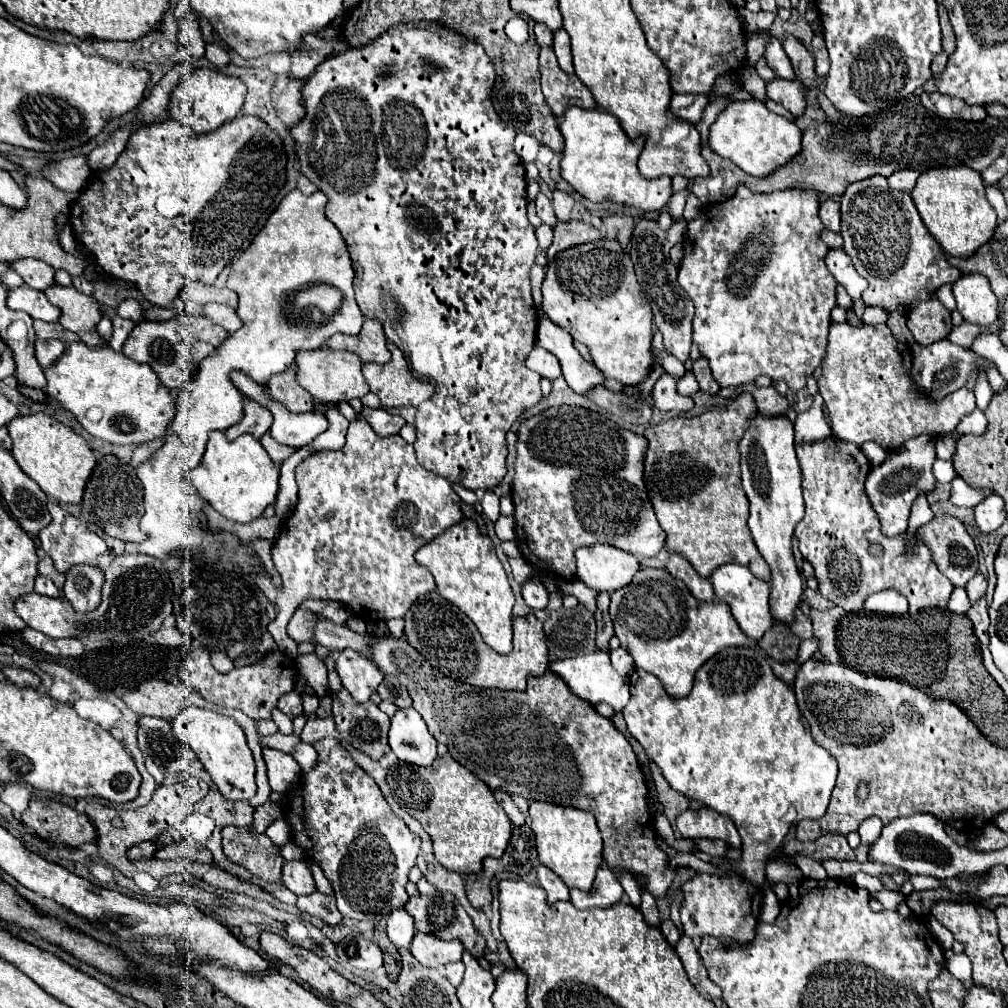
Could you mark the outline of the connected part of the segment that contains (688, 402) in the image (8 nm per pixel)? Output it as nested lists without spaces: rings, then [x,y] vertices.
[[[664,374],[654,390],[652,390],[652,404],[662,412],[690,412],[694,408],[694,400],[688,396],[680,396],[676,392],[676,378]]]

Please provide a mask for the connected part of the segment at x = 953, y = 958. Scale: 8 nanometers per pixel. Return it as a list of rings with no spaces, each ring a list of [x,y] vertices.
[[[948,950],[944,954],[946,958],[946,968],[960,980],[960,982],[970,982],[972,980],[972,966],[970,966],[970,958],[966,954],[954,954],[952,950]]]

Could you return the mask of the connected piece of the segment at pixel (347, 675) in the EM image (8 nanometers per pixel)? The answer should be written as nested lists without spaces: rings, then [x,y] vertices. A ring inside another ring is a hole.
[[[350,648],[338,654],[336,672],[342,680],[342,686],[352,694],[356,702],[368,702],[370,694],[376,692],[384,678],[384,674],[378,670],[378,666],[374,666],[374,662]]]

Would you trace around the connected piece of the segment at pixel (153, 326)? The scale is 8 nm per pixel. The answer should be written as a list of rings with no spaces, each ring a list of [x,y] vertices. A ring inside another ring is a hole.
[[[174,318],[168,322],[144,320],[134,326],[132,334],[124,344],[122,354],[126,354],[134,362],[150,364],[158,374],[158,378],[162,380],[162,384],[168,390],[172,390],[172,388],[180,388],[194,370],[192,344],[194,344],[194,334],[190,324],[186,328],[186,320],[180,320],[180,318]]]

